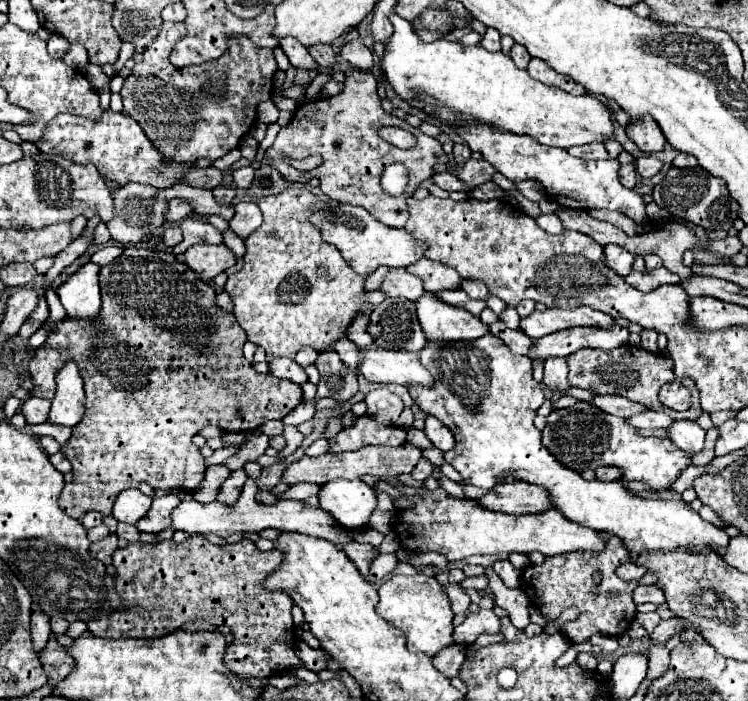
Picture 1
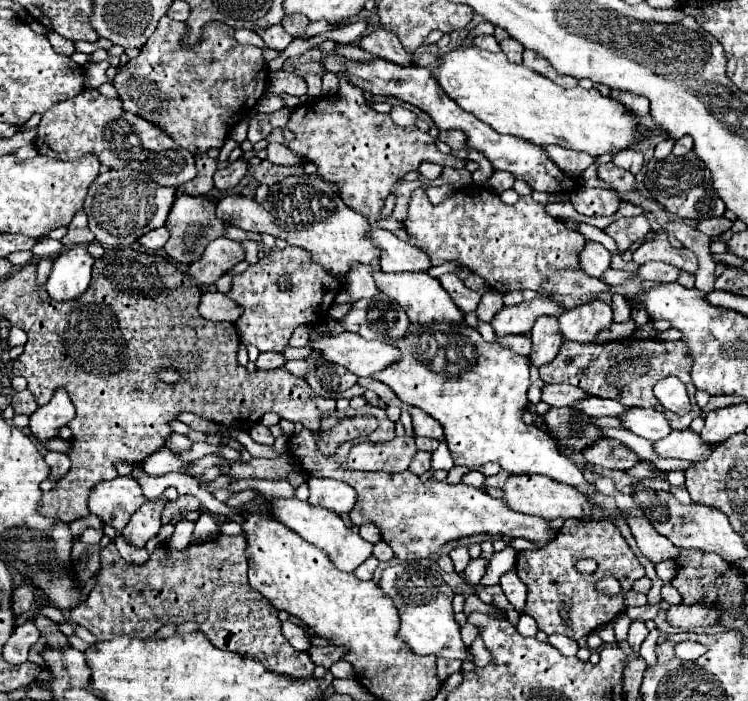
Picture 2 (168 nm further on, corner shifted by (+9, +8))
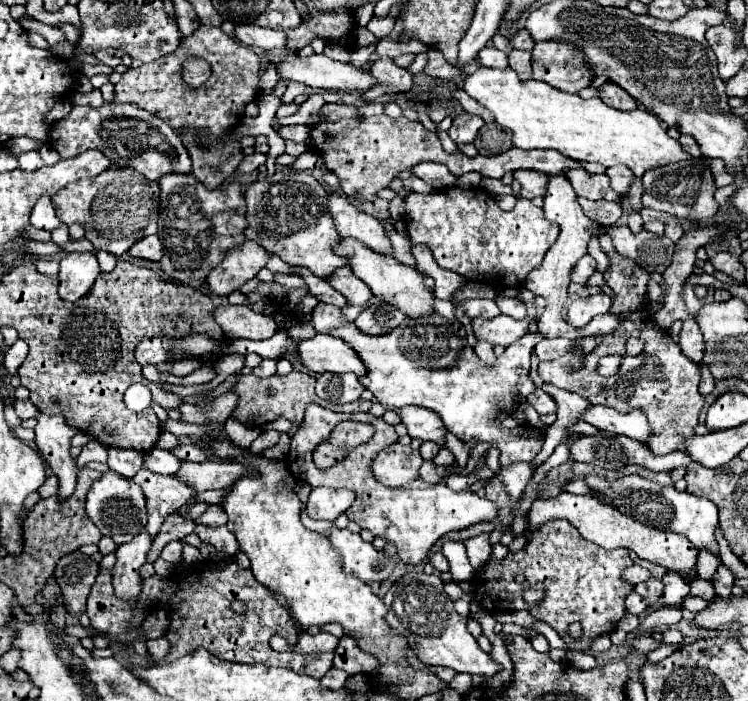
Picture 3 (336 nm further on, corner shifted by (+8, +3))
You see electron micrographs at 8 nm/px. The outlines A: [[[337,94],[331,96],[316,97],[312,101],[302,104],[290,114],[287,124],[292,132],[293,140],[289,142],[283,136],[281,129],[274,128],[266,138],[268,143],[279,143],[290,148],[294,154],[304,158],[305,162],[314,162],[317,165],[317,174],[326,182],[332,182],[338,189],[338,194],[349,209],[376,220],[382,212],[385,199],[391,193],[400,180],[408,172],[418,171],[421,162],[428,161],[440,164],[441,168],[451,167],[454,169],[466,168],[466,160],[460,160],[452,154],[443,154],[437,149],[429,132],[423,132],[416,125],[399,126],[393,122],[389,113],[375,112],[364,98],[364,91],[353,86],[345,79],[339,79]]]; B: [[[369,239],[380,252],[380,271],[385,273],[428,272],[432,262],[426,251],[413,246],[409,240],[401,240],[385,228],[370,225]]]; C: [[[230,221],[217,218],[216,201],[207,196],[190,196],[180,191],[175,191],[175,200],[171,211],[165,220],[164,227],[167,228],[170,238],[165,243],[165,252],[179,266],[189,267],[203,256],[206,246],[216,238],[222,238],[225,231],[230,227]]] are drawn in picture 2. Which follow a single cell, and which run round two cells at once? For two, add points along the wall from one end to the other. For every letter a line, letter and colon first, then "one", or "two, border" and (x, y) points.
A: one
B: one
C: one

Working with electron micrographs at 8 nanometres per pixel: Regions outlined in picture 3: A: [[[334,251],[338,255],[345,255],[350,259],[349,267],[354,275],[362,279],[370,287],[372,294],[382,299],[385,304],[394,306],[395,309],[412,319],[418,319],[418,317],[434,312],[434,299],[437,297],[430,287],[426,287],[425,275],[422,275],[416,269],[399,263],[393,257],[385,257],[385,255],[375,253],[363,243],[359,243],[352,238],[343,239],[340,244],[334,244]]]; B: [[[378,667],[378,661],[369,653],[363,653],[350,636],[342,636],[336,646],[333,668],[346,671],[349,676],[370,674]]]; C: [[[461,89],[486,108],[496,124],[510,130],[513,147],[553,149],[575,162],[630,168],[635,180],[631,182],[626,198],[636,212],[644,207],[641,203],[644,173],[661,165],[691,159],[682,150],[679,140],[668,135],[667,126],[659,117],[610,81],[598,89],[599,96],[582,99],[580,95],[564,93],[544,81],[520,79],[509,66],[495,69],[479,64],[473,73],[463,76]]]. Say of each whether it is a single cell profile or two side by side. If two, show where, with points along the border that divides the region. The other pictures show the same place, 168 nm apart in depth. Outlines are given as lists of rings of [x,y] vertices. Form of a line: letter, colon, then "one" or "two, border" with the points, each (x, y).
A: one
B: one
C: two, border (599, 95), (606, 104), (620, 110), (633, 110), (641, 107)

